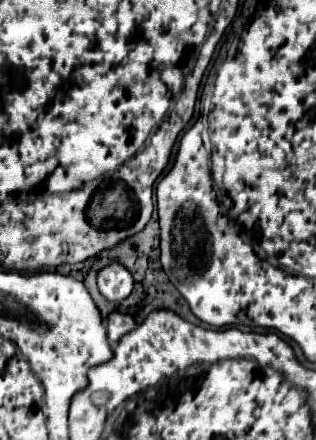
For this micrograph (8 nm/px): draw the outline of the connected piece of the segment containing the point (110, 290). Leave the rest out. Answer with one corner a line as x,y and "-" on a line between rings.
111,261
97,273
97,287
105,299
119,305
133,291
133,277
119,261

